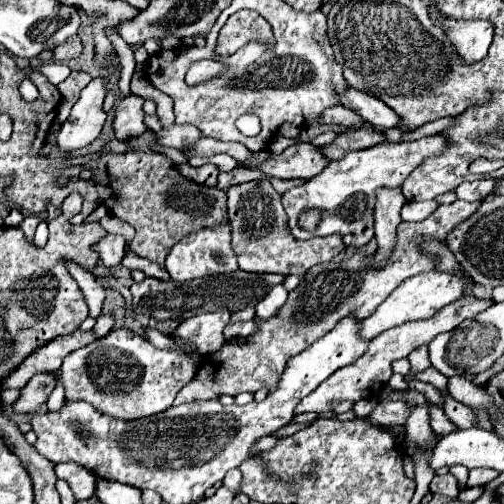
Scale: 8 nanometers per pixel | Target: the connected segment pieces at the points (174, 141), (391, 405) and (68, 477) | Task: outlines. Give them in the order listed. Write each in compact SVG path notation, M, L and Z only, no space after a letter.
M169 125L155 133L159 145L167 145L167 147L175 147L175 149L195 143L199 139L199 135L201 133L193 125Z
M381 401L375 405L375 409L369 413L369 419L377 425L391 427L391 425L405 425L411 409L403 401Z
M57 463L55 473L57 473L57 479L63 479L69 483L77 501L87 501L93 497L95 477L85 467L77 463Z

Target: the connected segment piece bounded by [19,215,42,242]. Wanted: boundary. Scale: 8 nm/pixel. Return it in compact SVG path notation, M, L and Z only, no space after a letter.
M31 215L25 217L25 219L19 225L22 231L25 232L25 236L28 241L33 242L36 227L41 221L42 219L38 215Z

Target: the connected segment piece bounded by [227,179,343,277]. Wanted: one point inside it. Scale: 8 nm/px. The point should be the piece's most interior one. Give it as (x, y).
(263, 243)

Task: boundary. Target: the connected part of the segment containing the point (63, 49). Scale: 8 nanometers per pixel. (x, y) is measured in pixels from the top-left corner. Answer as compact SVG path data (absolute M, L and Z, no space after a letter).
M79 35L69 37L63 45L55 47L55 59L57 61L67 61L67 59L77 59L83 51L83 43L79 39Z

